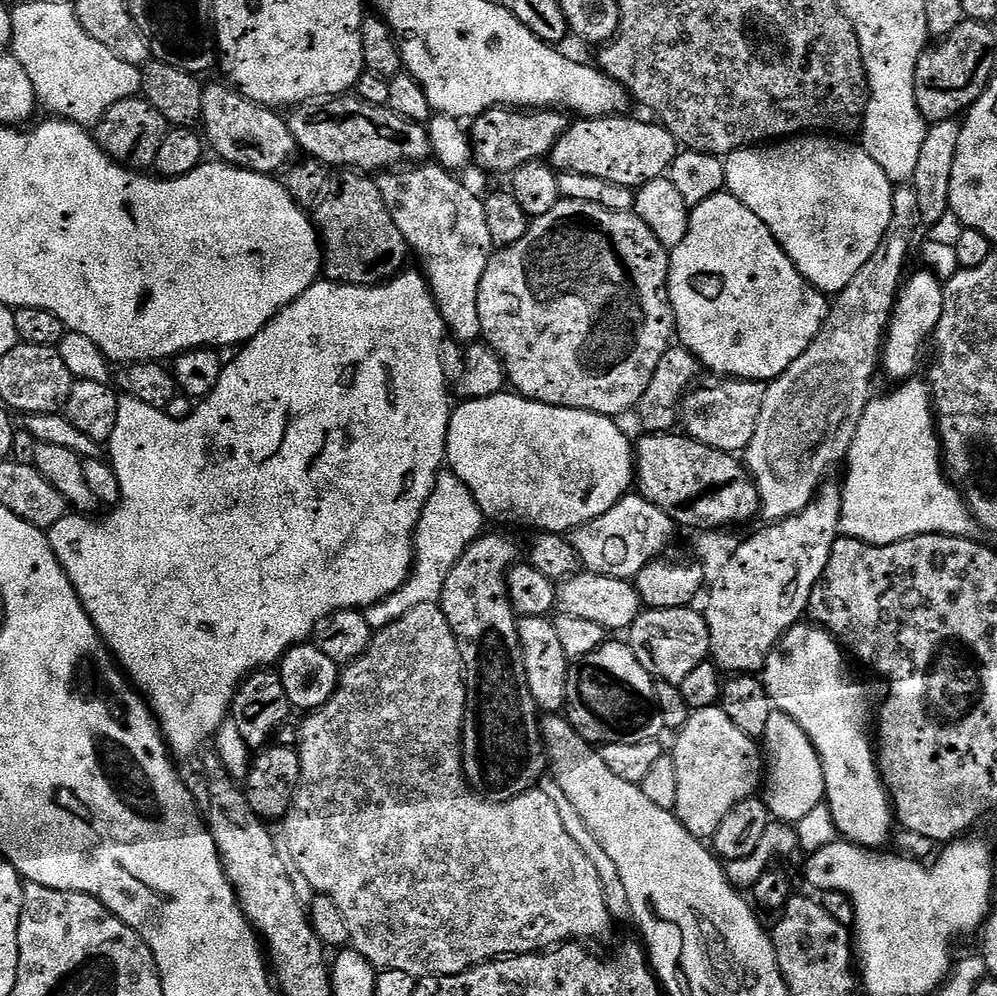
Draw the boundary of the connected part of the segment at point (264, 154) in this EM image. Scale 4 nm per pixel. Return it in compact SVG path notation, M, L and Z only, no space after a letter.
M209 83L202 94L200 118L207 147L211 151L213 148L220 155L217 157L233 168L247 168L249 172L263 176L283 173L293 163L292 155L297 155L298 152L296 139L287 119L279 111L264 108L241 96L227 83L219 83Z

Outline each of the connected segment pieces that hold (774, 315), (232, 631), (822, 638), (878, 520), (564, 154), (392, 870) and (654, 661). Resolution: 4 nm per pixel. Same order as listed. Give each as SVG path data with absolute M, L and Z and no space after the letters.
M725 190L716 196L706 198L706 202L695 205L691 209L688 218L688 233L682 242L678 242L676 248L671 249L668 261L668 297L672 303L672 309L676 315L676 336L683 347L690 349L696 359L705 369L717 372L717 377L731 378L733 380L755 380L757 382L771 382L777 380L785 370L798 358L802 358L811 344L816 340L817 334L823 330L824 323L828 318L830 300L823 292L819 292L806 278L802 278L800 271L790 262L790 258L780 248L779 242L770 234L770 230L738 198L734 198L731 192Z
M401 271L400 275L393 276L391 280L371 286L367 284L337 284L324 278L317 280L316 283L310 286L310 290L306 290L306 294L302 294L294 302L290 302L290 306L286 306L281 310L253 340L249 340L247 344L243 345L235 353L237 356L232 361L229 362L228 360L223 365L221 378L215 390L193 407L190 418L175 420L168 416L167 411L154 406L146 406L146 402L138 402L138 398L133 396L121 395L118 402L118 422L114 422L114 434L106 442L106 452L110 457L112 469L118 474L118 482L122 486L119 504L109 511L112 512L109 516L104 516L101 520L92 520L96 518L88 514L69 514L63 516L50 529L52 549L62 566L62 570L67 574L68 581L71 582L77 598L82 602L86 614L92 620L93 626L96 627L96 632L101 640L104 641L108 651L112 653L116 663L120 665L124 675L142 693L148 707L152 709L152 715L156 717L157 724L160 725L161 733L169 749L177 757L179 757L178 755L192 756L204 743L207 745L213 739L219 727L222 726L222 722L229 719L232 711L232 700L235 698L236 693L239 692L240 685L252 673L268 670L273 666L279 665L280 659L295 644L311 641L316 629L320 627L326 617L333 616L335 612L371 608L373 604L397 592L408 581L409 576L412 575L416 527L422 518L426 502L434 490L436 480L446 464L444 447L448 437L448 418L450 415L448 392L450 396L450 382L442 370L442 358L440 357L440 347L444 345L446 339L444 319L438 310L436 299L432 296L432 290L428 287L428 281L423 271L408 271Z
M804 622L795 624L794 627L780 639L778 647L769 654L767 662L764 663L764 671L762 673L764 685L772 699L773 709L777 712L785 712L805 731L807 738L813 743L814 750L817 751L818 758L821 759L822 771L825 775L824 799L830 810L830 814L833 815L834 826L836 827L837 833L849 844L856 844L861 848L869 850L883 849L883 844L886 843L887 840L889 843L890 837L894 832L894 809L892 801L888 799L888 792L884 789L884 779L880 777L880 766L877 753L874 751L873 737L872 740L868 737L868 727L870 727L871 724L873 727L874 724L874 704L872 708L872 700L868 697L867 686L859 684L859 682L852 677L852 672L848 669L847 662L844 661L844 656L846 657L845 649L841 647L836 637L830 635L829 632L824 631L824 629L819 626L807 628L806 624L807 623Z
M913 378L893 388L896 389L889 396L877 395L869 400L862 422L856 427L846 461L848 477L842 480L841 533L867 544L893 544L915 536L975 537L976 518L959 487L946 475L932 393L927 383Z
M631 115L580 118L569 123L562 138L550 153L550 163L557 173L573 172L590 178L602 178L633 190L646 182L659 180L671 168L678 151L676 139L663 124L631 120Z
M439 603L423 604L422 606L414 606L414 610L410 610L410 614L398 618L398 622L379 629L379 631L373 635L372 645L368 647L368 651L356 659L353 664L347 665L347 667L341 671L340 684L334 690L332 697L330 697L323 706L317 708L315 712L305 715L303 717L304 724L301 723L299 725L300 740L298 755L300 758L300 780L294 785L294 791L290 796L290 807L287 815L284 816L282 820L282 825L284 825L284 844L282 840L282 848L286 853L287 859L290 861L291 867L295 869L296 872L297 870L300 871L301 878L313 888L311 891L330 897L334 902L334 906L338 906L342 918L346 918L346 930L348 931L351 947L358 954L362 954L362 958L366 958L369 963L372 964L373 968L380 972L401 971L402 974L410 974L417 978L423 978L425 976L457 976L460 972L466 972L469 968L475 968L477 964L514 956L530 956L541 950L551 950L569 942L589 942L588 940L596 940L599 936L606 935L611 928L614 928L614 921L610 911L606 908L606 898L603 894L602 882L599 881L597 861L592 861L591 858L584 853L584 851L586 851L585 847L576 842L575 839L566 832L565 827L562 826L561 815L558 814L558 806L556 806L546 794L539 790L533 790L522 793L520 796L517 796L515 800L507 800L504 804L493 804L492 801L477 796L476 793L469 788L467 780L464 779L464 758L462 755L464 707L466 706L467 693L468 683L464 681L462 654L458 650L458 642L450 630L450 622L446 622L444 611L440 609Z
M689 606L676 609L654 609L641 611L640 617L632 623L626 636L626 643L634 650L638 662L657 681L680 685L694 671L694 666L709 659L710 638L703 615Z

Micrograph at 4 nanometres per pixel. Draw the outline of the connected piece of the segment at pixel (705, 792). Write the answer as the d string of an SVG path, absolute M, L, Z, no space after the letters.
M719 706L695 709L675 736L676 745L670 749L674 770L678 770L678 802L674 811L690 835L708 842L722 826L722 818L738 802L757 795L762 784L762 752L757 741L742 734Z

